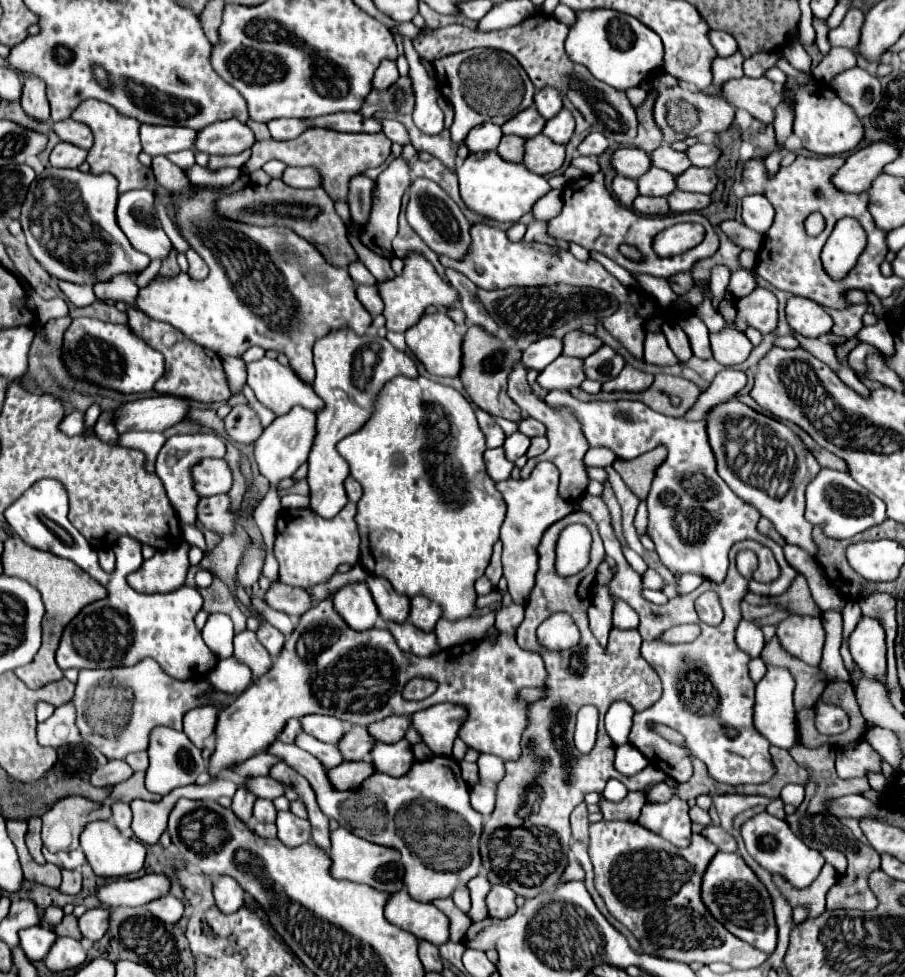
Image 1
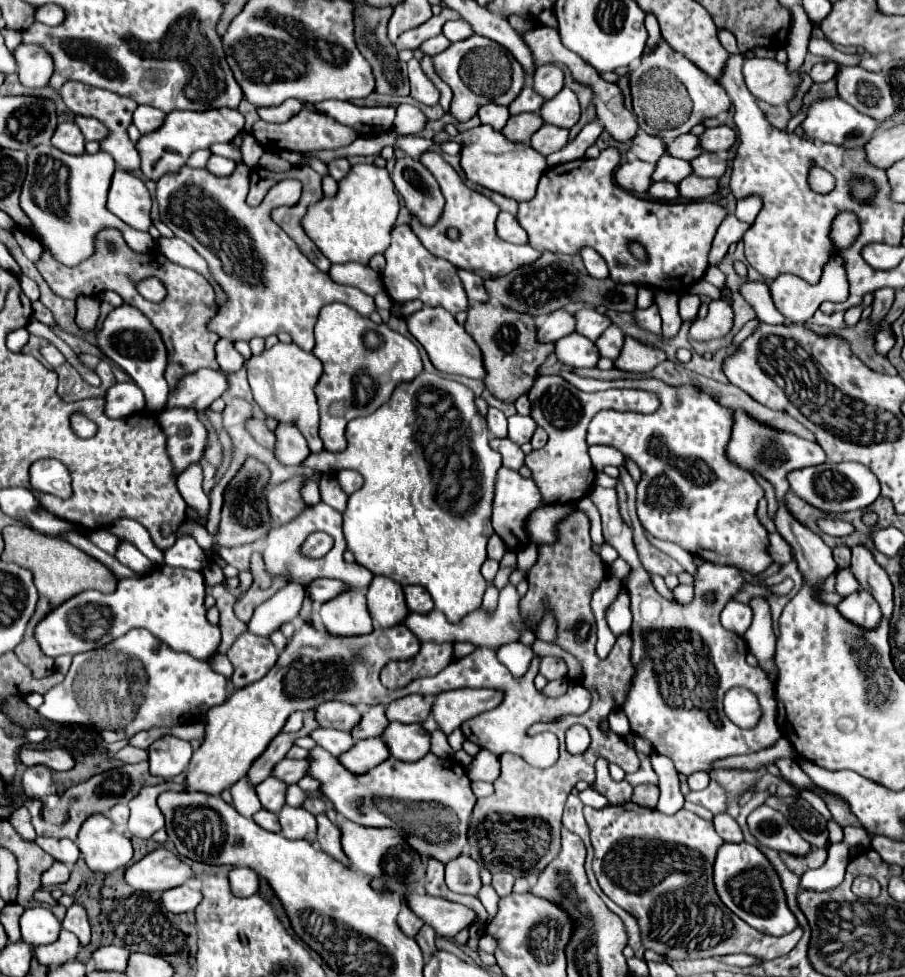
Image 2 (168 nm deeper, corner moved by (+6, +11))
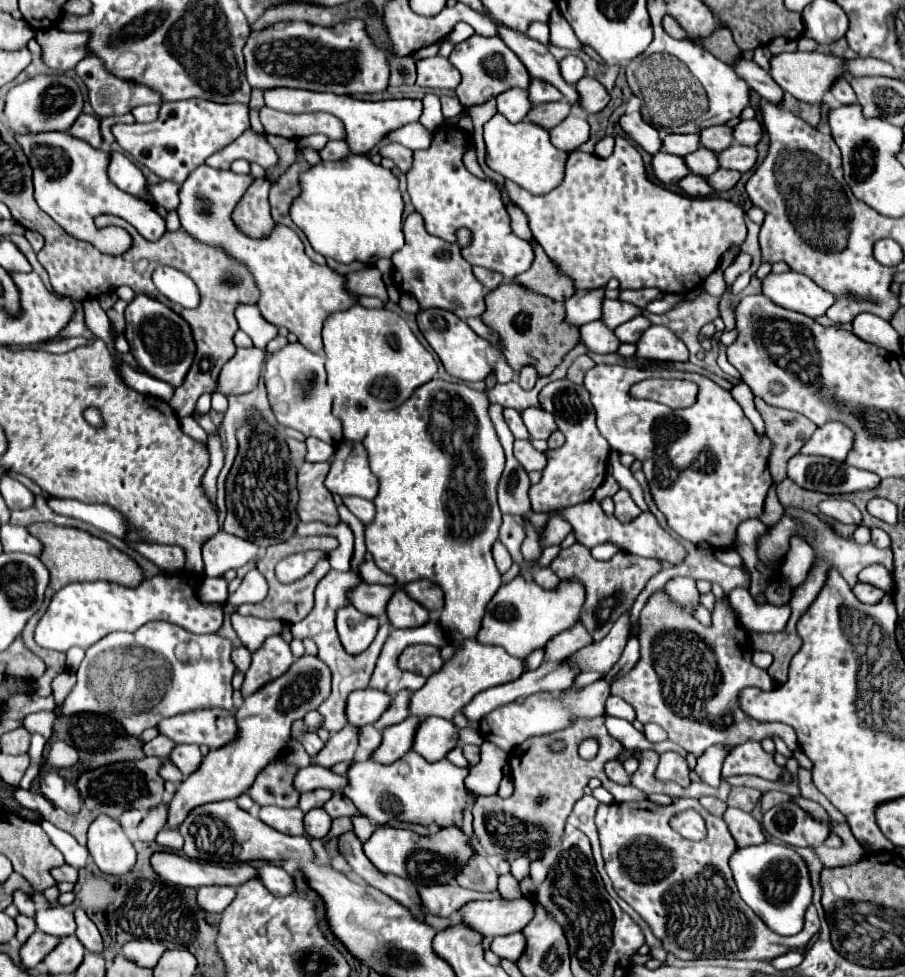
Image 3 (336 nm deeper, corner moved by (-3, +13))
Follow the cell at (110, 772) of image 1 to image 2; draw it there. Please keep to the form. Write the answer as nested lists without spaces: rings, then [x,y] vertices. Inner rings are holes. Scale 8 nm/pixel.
[[[123,747],[121,751],[111,755],[113,759],[119,759],[123,763],[139,763],[147,759],[147,751],[145,749],[137,749],[137,747]]]

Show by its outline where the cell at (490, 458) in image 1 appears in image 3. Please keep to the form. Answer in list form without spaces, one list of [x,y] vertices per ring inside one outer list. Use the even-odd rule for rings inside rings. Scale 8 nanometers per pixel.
[[[514,441],[514,457],[528,473],[542,471],[546,467],[546,453],[536,451],[530,441]]]

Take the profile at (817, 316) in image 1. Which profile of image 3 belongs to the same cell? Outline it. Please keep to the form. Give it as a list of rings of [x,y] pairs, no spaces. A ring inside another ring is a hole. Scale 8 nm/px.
[[[770,273],[762,279],[762,293],[774,303],[804,313],[812,319],[826,315],[826,311],[834,305],[836,297],[820,289],[812,279],[802,273]]]

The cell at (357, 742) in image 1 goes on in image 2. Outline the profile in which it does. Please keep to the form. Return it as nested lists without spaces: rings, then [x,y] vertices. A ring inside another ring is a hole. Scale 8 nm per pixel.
[[[375,705],[371,709],[367,709],[361,717],[361,721],[351,729],[351,737],[355,741],[361,739],[369,739],[369,737],[379,737],[385,729],[385,725],[389,725],[387,717],[385,717],[385,707],[383,705]]]

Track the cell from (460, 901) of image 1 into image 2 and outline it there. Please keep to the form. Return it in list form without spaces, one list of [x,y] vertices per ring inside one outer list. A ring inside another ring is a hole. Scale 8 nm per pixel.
[[[463,855],[463,857],[457,857],[457,861],[451,861],[449,865],[445,865],[445,883],[455,893],[477,895],[481,889],[477,861]]]

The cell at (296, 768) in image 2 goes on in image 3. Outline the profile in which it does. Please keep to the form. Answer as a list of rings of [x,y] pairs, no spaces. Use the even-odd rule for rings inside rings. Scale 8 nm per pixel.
[[[346,725],[342,731],[330,735],[326,747],[312,759],[312,763],[322,763],[322,767],[332,767],[340,761],[352,761],[354,751],[358,747],[358,733],[360,727]]]

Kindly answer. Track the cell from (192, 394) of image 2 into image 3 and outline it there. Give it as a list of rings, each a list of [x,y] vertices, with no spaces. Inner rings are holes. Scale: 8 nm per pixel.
[[[258,347],[238,349],[236,355],[224,365],[216,391],[224,395],[240,395],[256,389],[266,355],[268,353]]]

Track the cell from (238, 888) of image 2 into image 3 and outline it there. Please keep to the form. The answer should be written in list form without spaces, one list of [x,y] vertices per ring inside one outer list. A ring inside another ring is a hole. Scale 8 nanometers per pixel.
[[[264,865],[258,869],[258,877],[262,879],[262,883],[266,883],[266,887],[274,893],[274,895],[292,895],[296,893],[296,885],[294,885],[294,877],[290,873],[286,873],[280,865]]]

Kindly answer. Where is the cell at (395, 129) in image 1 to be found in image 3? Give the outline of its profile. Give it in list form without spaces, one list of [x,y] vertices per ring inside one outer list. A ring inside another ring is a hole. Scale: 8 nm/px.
[[[428,93],[428,95],[422,99],[422,103],[424,103],[424,113],[422,113],[422,117],[420,117],[420,123],[422,123],[424,127],[428,127],[430,131],[434,131],[434,129],[444,121],[442,111],[440,111],[440,99],[438,99],[438,95]]]

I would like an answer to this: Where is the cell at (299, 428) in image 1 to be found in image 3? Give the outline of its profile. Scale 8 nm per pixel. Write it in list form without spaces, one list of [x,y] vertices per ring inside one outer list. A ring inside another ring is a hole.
[[[308,437],[306,445],[308,445],[306,461],[328,461],[334,455],[334,447],[328,445],[328,443],[322,443],[320,439]]]

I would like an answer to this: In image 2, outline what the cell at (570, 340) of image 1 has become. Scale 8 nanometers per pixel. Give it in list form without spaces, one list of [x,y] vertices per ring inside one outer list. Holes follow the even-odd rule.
[[[581,309],[581,311],[577,311],[575,313],[575,321],[577,321],[575,331],[579,335],[585,335],[591,341],[601,337],[601,333],[611,325],[611,321],[605,315],[597,313],[595,309]]]

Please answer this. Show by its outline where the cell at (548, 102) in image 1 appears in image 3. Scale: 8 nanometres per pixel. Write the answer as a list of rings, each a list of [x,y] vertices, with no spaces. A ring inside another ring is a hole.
[[[568,55],[560,61],[560,71],[568,83],[578,83],[586,75],[584,61],[580,57],[574,57],[574,55]]]

